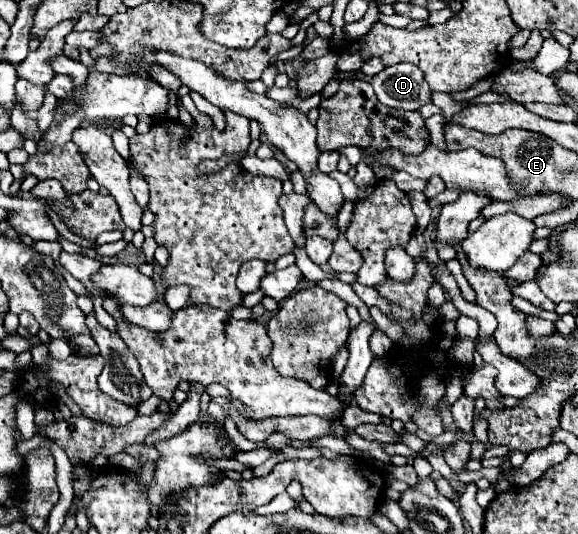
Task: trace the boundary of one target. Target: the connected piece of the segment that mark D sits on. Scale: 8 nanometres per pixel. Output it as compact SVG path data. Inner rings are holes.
M412 63L384 67L370 79L370 83L380 103L392 109L416 111L418 107L430 103L432 91L424 81L424 73Z

